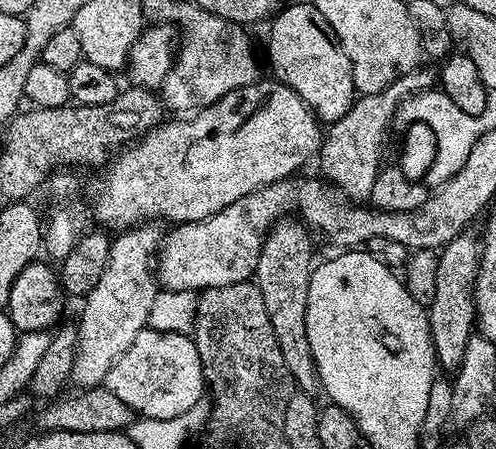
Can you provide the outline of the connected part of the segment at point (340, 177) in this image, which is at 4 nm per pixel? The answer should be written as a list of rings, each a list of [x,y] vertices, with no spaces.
[[[425,69],[409,71],[400,77],[388,89],[380,93],[358,95],[354,104],[335,123],[329,124],[320,148],[322,171],[327,183],[337,187],[347,199],[351,201],[369,200],[372,184],[383,166],[382,142],[386,139],[386,130],[391,130],[394,115],[400,104],[412,95],[422,91],[429,91],[435,86],[436,75]]]

